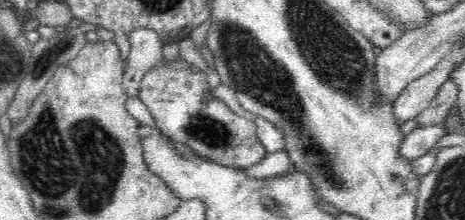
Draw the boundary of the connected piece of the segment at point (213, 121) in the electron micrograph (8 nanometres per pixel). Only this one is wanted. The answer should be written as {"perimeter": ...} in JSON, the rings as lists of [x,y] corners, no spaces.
{"perimeter":[[[181,57],[176,61],[164,58],[161,64],[153,66],[143,76],[137,97],[147,105],[156,127],[165,137],[182,142],[202,159],[242,169],[259,164],[268,152],[257,137],[253,117],[233,113],[224,101],[212,96],[209,89],[207,75],[203,71],[198,69],[193,73]]]}

